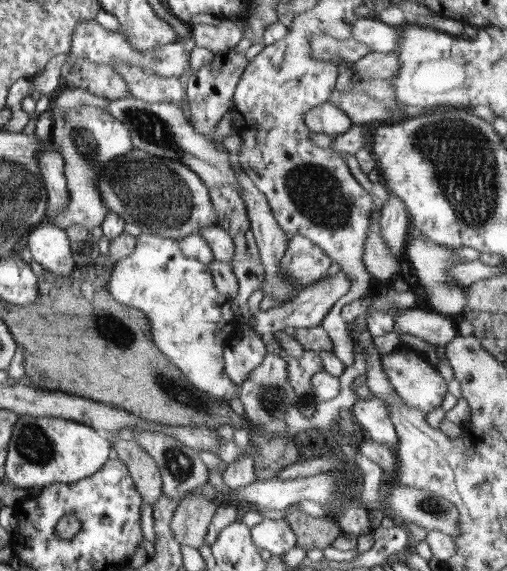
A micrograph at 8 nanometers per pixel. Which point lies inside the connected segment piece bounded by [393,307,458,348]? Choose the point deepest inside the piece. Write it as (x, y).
(434, 328)

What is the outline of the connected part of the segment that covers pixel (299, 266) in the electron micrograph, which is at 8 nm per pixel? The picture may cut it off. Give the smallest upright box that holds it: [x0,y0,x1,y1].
[279,234,333,288]

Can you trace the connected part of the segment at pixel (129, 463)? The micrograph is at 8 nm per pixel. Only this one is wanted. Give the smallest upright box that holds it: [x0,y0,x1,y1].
[113,438,163,504]

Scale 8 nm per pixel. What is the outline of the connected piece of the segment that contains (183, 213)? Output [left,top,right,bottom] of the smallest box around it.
[96,148,217,239]

